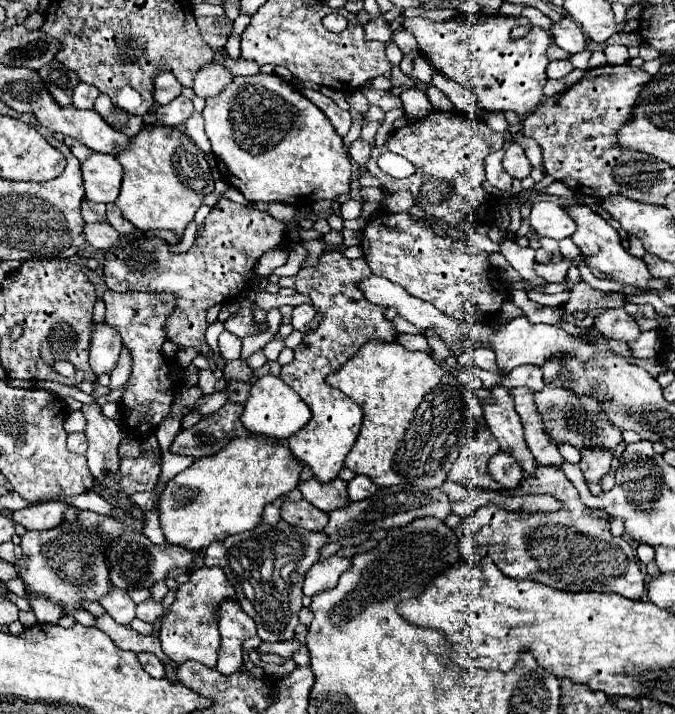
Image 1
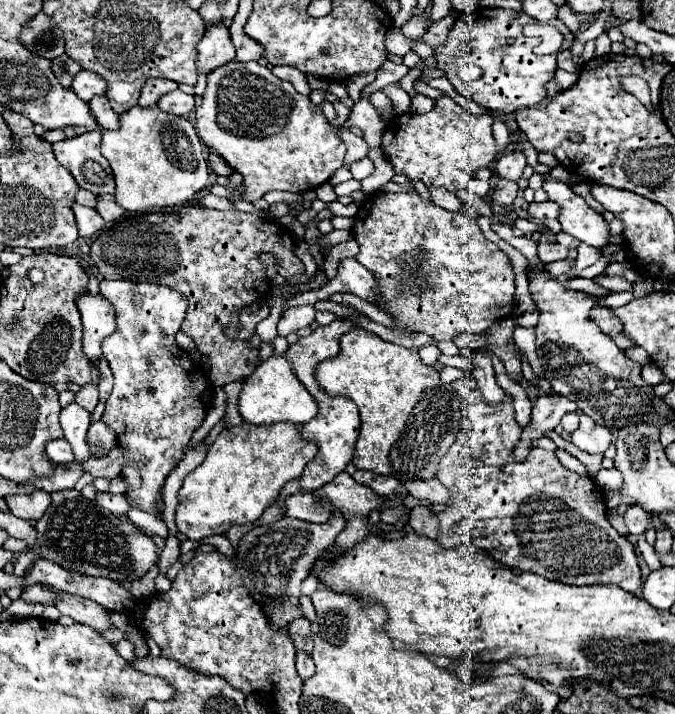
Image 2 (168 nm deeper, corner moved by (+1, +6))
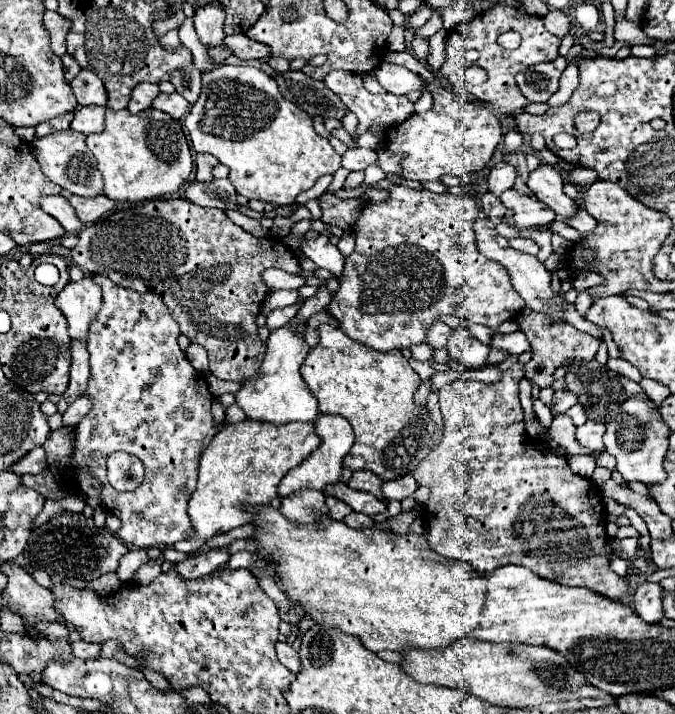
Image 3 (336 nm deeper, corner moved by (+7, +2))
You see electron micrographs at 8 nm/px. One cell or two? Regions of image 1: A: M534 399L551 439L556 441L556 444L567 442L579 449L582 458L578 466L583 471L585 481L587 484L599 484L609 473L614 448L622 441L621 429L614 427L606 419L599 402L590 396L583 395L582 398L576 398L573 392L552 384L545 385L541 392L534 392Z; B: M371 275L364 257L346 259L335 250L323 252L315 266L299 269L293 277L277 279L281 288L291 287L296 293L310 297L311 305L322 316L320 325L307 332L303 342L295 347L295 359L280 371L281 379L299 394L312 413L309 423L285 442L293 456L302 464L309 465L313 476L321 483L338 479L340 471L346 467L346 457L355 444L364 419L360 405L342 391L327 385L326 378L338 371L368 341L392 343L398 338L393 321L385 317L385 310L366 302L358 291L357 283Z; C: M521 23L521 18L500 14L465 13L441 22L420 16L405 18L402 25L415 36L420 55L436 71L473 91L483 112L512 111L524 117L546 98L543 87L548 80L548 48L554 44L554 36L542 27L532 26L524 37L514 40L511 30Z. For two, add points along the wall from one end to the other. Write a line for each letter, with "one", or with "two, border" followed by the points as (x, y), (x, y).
A: two, border (613, 448), (591, 447), (587, 444), (579, 449)
B: one
C: one

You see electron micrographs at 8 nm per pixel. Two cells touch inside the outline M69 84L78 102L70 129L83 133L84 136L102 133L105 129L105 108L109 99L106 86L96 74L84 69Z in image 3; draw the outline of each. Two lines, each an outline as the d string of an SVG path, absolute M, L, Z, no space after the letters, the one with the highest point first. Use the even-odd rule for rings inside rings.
M81 69L69 84L78 102L78 107L107 106L109 98L106 86L92 71Z
M95 105L78 107L73 112L70 129L84 136L102 133L105 129L105 108Z

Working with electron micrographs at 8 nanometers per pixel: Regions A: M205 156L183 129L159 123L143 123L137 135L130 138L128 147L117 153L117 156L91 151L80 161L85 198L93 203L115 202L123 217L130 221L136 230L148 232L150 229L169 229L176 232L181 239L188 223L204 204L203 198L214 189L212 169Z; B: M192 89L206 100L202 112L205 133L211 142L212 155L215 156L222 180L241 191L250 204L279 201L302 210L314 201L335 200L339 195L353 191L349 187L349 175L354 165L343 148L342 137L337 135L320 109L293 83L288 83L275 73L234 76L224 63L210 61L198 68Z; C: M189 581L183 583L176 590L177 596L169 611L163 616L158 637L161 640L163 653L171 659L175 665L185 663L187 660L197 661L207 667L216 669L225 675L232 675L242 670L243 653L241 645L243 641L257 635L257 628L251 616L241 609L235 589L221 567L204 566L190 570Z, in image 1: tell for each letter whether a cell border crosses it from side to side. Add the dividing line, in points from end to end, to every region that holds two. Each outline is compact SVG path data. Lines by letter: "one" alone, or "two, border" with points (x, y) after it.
A: two, border (115, 156), (114, 158), (120, 164), (122, 173), (119, 192), (115, 201)
B: two, border (234, 76), (216, 94), (205, 99)
C: two, border (236, 600), (227, 598), (217, 608), (219, 645), (216, 667)

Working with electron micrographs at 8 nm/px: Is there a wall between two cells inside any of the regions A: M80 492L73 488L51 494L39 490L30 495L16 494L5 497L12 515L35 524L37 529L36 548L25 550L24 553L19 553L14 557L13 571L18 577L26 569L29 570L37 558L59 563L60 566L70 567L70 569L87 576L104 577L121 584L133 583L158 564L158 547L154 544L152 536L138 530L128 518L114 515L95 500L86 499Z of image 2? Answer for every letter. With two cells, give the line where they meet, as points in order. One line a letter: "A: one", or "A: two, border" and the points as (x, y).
A: two, border (51, 494), (51, 502), (43, 515), (34, 523)

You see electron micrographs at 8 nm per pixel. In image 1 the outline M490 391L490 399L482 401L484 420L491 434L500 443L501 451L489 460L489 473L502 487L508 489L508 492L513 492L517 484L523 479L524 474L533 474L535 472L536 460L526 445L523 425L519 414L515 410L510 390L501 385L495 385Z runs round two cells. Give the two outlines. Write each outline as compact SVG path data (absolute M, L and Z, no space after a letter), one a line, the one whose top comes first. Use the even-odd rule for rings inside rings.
M495 385L490 391L490 399L482 401L484 420L489 431L497 438L501 451L512 452L524 474L533 474L536 460L526 445L523 425L510 390Z
M500 451L488 464L489 473L502 487L513 492L524 477L524 471L511 451Z

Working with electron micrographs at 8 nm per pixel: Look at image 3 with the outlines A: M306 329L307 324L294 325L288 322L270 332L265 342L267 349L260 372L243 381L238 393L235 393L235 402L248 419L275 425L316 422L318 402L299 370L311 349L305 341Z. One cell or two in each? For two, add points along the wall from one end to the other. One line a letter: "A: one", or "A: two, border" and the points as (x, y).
A: one

